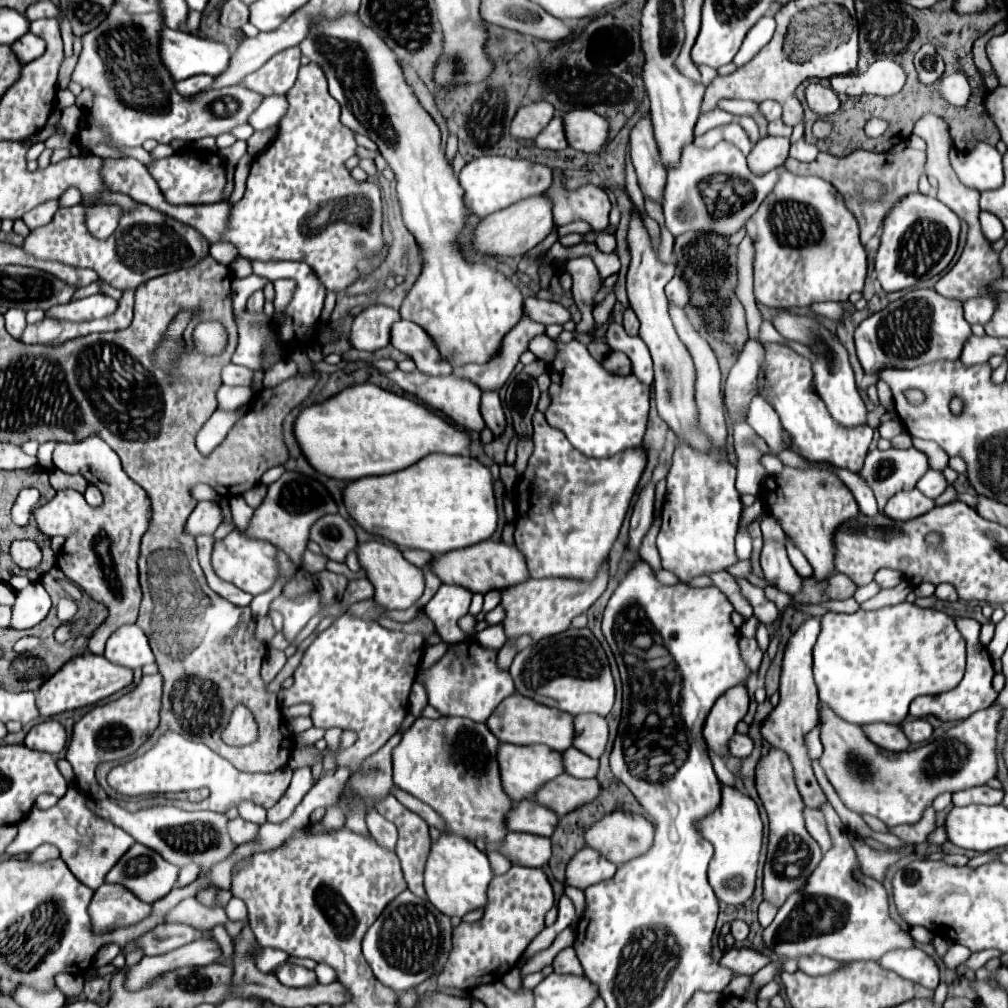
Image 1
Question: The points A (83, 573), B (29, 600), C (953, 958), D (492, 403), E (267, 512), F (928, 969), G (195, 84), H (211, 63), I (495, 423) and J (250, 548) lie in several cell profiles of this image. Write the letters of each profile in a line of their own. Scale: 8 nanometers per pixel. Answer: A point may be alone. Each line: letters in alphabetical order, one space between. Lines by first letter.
A
B
C
D I
E
F
G
H
J

